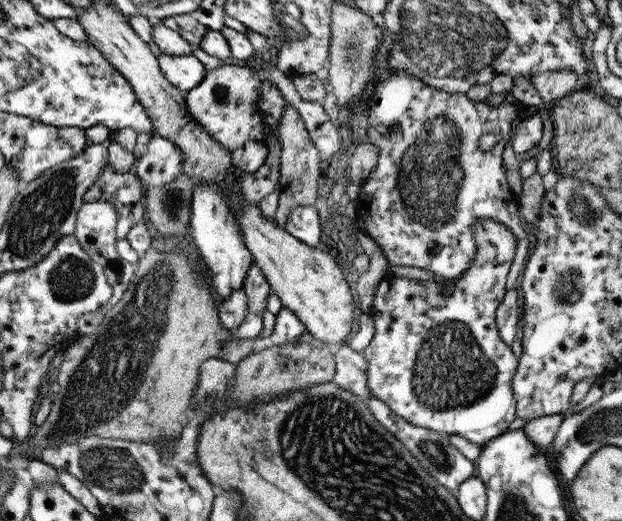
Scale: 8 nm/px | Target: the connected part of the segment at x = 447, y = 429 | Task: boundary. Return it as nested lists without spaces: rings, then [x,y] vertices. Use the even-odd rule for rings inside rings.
[[[481,219],[477,221],[471,229],[475,246],[477,246],[476,255],[469,265],[469,269],[463,273],[452,288],[452,293],[444,295],[441,293],[444,280],[436,281],[417,281],[406,277],[386,277],[379,283],[372,300],[372,310],[370,314],[375,321],[375,334],[371,344],[362,352],[365,360],[368,362],[368,385],[372,394],[379,400],[382,400],[387,406],[401,418],[418,427],[428,428],[432,431],[443,432],[447,435],[459,435],[483,446],[496,436],[503,434],[509,428],[509,424],[515,420],[516,416],[516,398],[512,389],[512,378],[518,369],[518,360],[513,354],[511,347],[501,339],[496,325],[497,307],[506,295],[506,281],[510,272],[511,262],[515,251],[517,251],[517,239],[503,223],[495,219]]]

